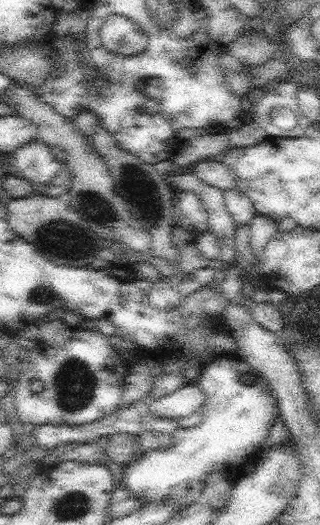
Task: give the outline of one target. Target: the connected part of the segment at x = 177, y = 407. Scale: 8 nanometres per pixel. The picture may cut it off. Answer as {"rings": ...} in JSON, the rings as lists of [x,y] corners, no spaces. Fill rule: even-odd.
{"rings":[[[190,382],[170,395],[150,400],[149,410],[156,417],[180,419],[193,415],[203,406],[207,395],[196,382]]]}

